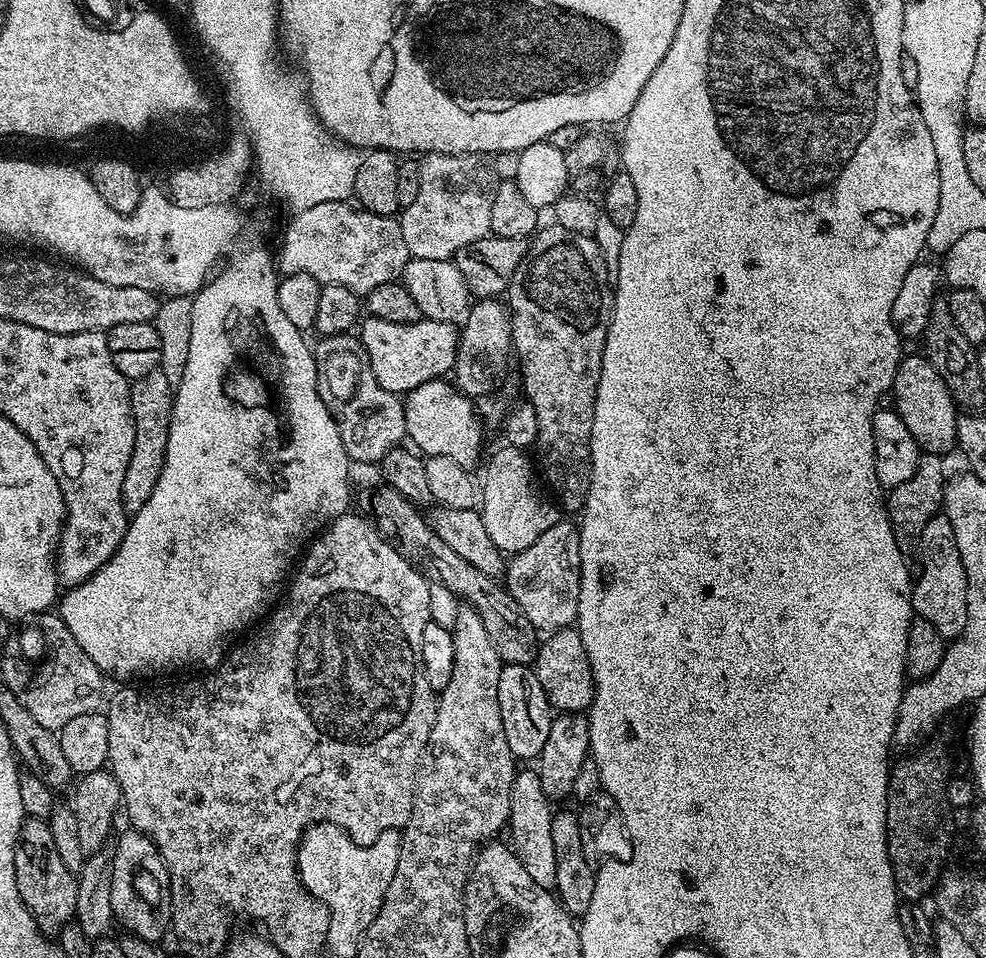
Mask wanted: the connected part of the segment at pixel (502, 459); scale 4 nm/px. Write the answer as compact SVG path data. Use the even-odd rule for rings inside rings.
M501 446L488 460L478 511L482 522L486 522L490 542L494 542L502 554L515 554L526 550L526 546L534 546L534 542L538 542L538 538L562 518L561 509L542 487L529 453L522 448L507 446Z

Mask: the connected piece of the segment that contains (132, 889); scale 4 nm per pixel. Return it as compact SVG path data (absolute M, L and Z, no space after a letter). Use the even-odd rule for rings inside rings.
M127 830L114 844L112 854L112 881L110 882L110 906L117 925L124 927L125 933L137 936L139 940L160 942L170 932L172 922L172 899L170 898L170 878L154 842L146 835L135 830Z

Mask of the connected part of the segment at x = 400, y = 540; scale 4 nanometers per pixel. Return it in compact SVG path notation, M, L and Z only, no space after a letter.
M380 486L372 500L372 508L376 511L375 527L394 547L433 581L449 588L467 607L475 610L478 618L482 618L482 626L486 626L486 634L490 634L490 642L494 642L494 650L498 650L504 664L535 665L536 652L540 649L536 627L526 614L522 614L518 602L514 602L507 587L497 577L482 574L482 570L470 566L466 558L461 558L453 548L446 546L425 515L423 518L420 514L421 509L398 494L398 490Z

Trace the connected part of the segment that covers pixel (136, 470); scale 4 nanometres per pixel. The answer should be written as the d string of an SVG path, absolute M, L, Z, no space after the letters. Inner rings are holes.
M157 370L131 381L130 391L134 422L134 454L130 454L130 466L126 468L126 482L123 483L122 492L125 508L134 514L148 501L164 470L164 455L172 422L174 386L166 382L166 374Z

